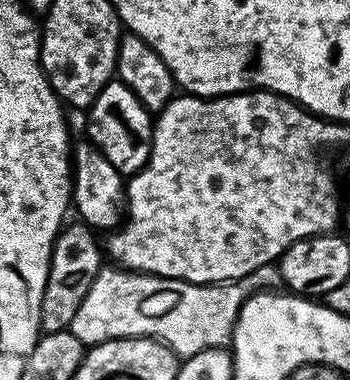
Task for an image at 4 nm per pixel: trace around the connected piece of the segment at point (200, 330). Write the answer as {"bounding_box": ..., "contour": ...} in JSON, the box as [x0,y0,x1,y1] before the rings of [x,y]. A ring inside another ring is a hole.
{"bounding_box":[70,265,281,357],"contour":[[[104,265],[94,285],[90,285],[86,301],[78,305],[78,313],[74,313],[70,330],[85,345],[104,343],[107,339],[155,337],[167,343],[177,356],[187,357],[202,353],[207,347],[224,347],[231,340],[238,313],[245,301],[258,291],[279,288],[281,283],[279,270],[272,265],[260,267],[254,273],[234,279],[231,283],[187,283],[185,279],[163,279],[157,275],[142,275],[138,271],[121,269],[116,265]]]}

